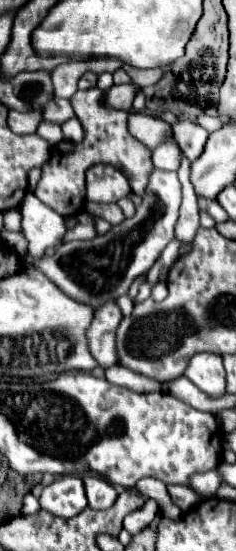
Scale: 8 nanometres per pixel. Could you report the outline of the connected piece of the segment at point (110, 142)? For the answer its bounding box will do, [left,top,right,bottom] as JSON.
[35,89,153,218]

